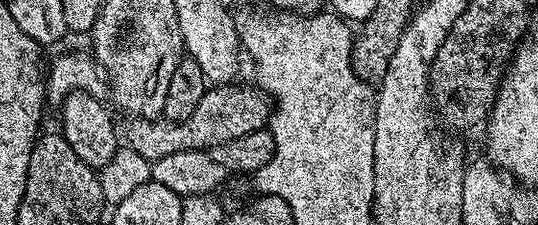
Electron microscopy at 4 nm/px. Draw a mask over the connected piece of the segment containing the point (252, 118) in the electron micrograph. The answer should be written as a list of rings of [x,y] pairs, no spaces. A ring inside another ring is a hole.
[[[218,84],[216,87],[206,88],[203,99],[199,99],[199,107],[195,107],[195,111],[191,111],[191,115],[187,115],[187,119],[182,121],[130,120],[129,130],[126,133],[124,130],[123,133],[124,140],[125,137],[129,140],[126,141],[128,148],[134,149],[143,159],[152,163],[163,159],[163,155],[175,155],[179,151],[214,149],[216,145],[225,145],[228,141],[266,128],[271,116],[270,98],[252,84],[239,84]]]

